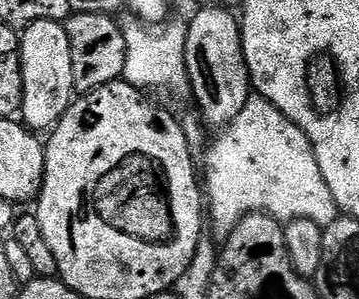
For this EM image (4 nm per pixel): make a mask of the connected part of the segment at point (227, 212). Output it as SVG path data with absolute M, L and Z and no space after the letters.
M252 96L235 119L226 125L223 133L201 157L201 181L205 186L205 205L209 210L209 233L212 238L226 239L235 230L235 224L248 213L266 213L280 223L309 219L321 226L332 225L341 215L333 191L317 167L317 155L311 140L299 130L284 113L277 111L264 97Z

